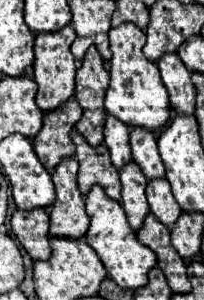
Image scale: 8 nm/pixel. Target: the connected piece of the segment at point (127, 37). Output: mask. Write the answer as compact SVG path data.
M123 23L109 31L109 43L113 59L111 59L111 83L105 95L107 113L111 113L129 127L143 127L151 133L161 131L171 119L171 105L157 65L145 59L141 51L145 45L145 33L131 23Z

